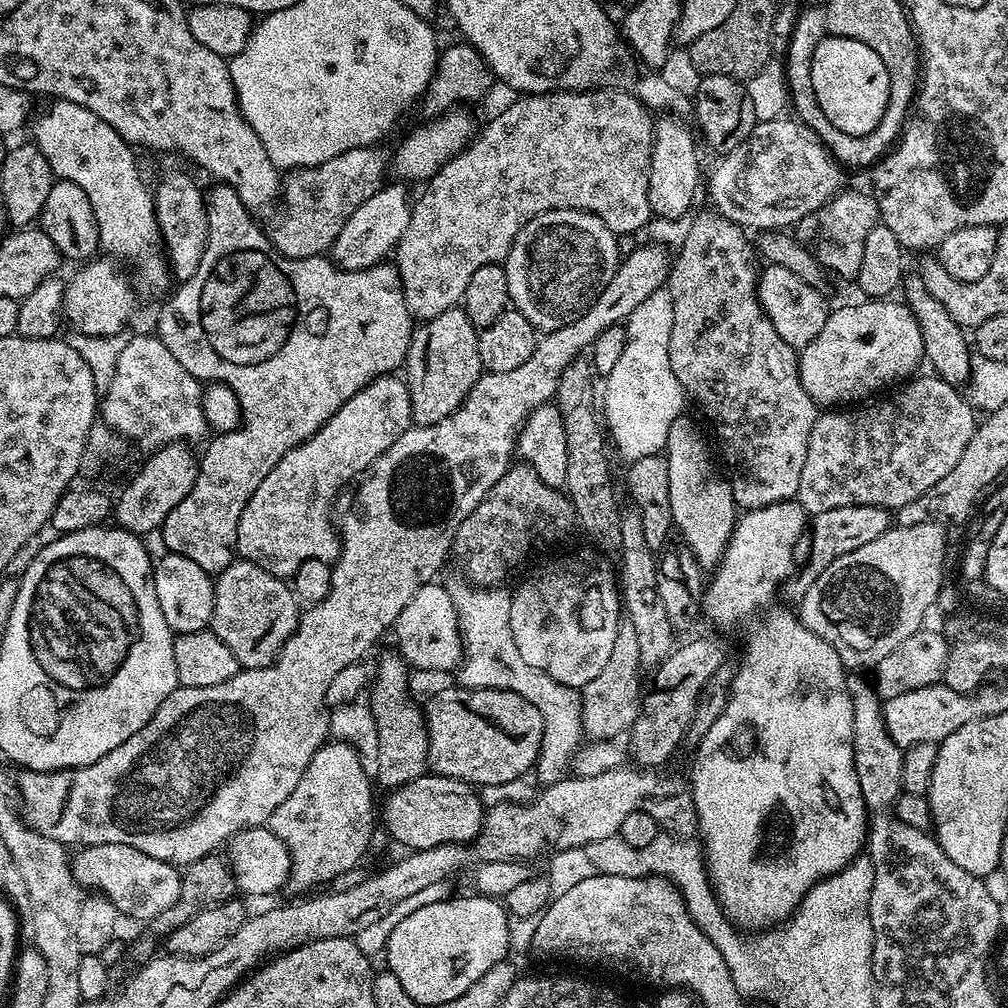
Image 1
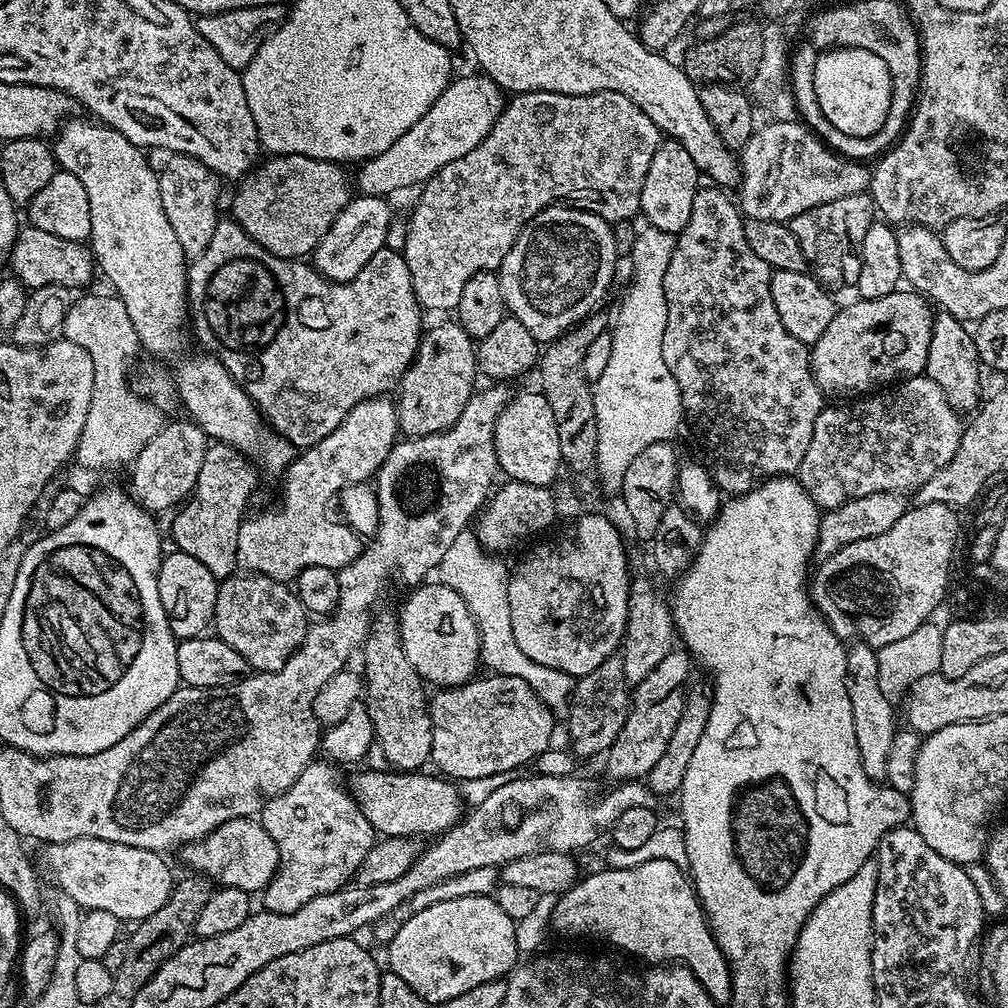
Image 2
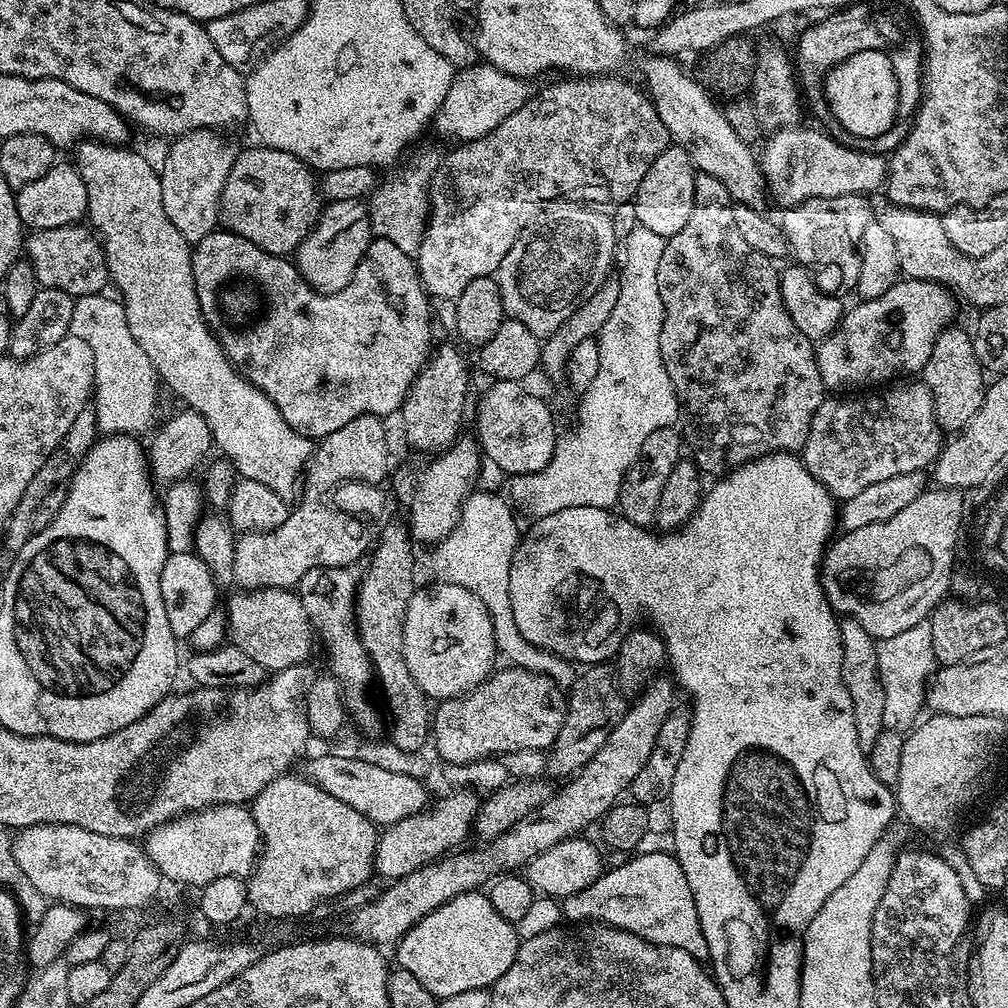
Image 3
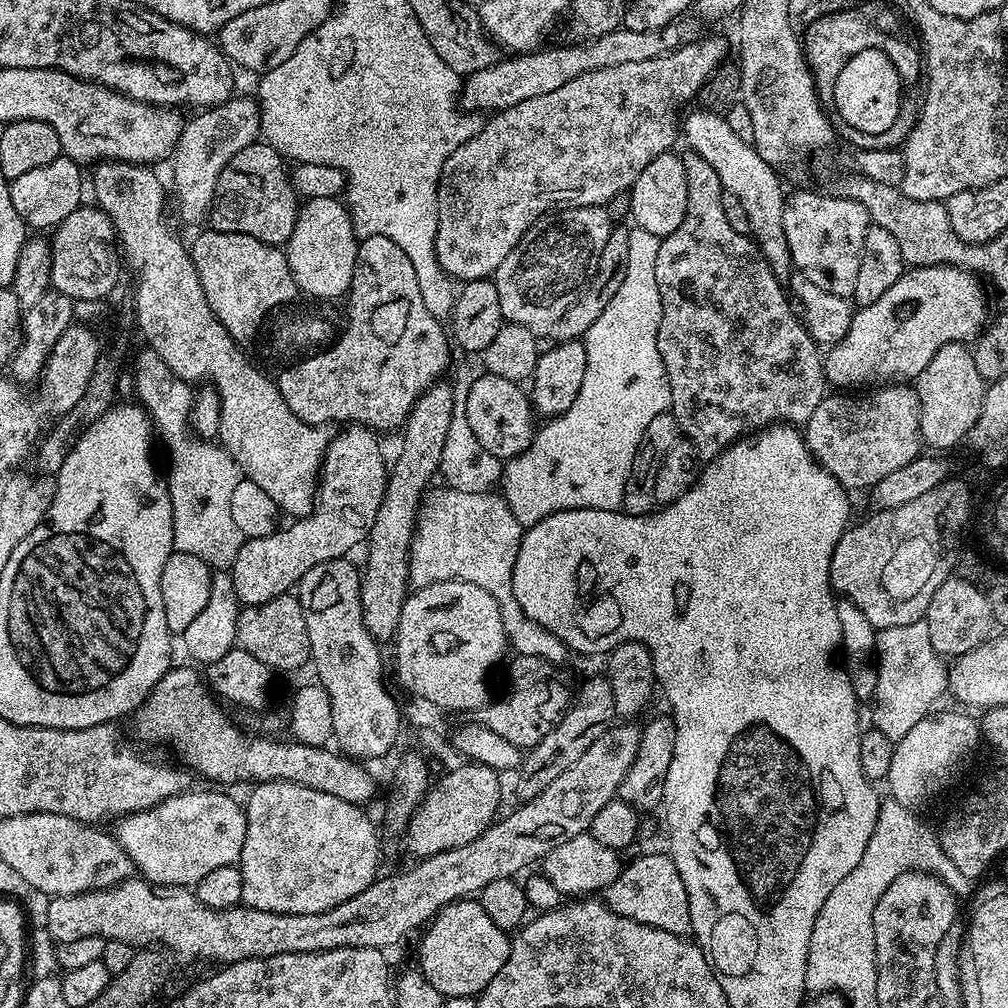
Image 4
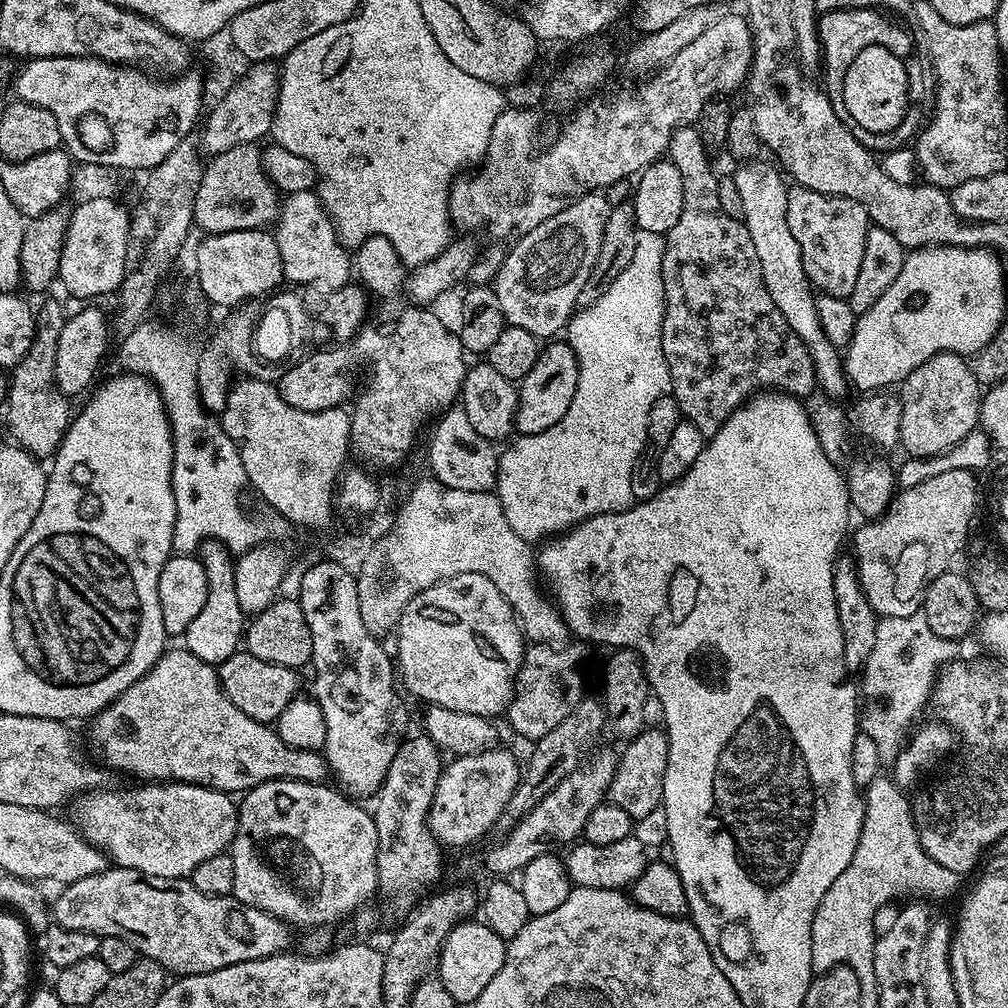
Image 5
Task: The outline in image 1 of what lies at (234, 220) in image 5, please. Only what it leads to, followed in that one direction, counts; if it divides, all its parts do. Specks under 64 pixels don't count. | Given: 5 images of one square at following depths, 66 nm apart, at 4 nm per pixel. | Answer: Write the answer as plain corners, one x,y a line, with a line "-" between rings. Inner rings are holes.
369,146
366,148
346,150
342,154
338,154
334,158
330,158
326,162
322,162
313,168
298,168
289,171
282,180
282,201
284,200
284,212
278,213
277,216
269,222
269,224
266,224
268,240
272,243
272,247
275,248
277,252
281,252
283,256
289,256
290,258
310,258
311,256
325,255
338,238
338,234
342,230
342,226
346,226
346,218
350,218
350,214
354,214
354,210
358,210
358,206
362,206
362,202
366,198
370,198
375,194
375,192
378,192
381,188
385,187
386,179
384,180
384,172
386,176
386,173
390,168
390,156
387,151
384,153
382,149
383,147
380,146

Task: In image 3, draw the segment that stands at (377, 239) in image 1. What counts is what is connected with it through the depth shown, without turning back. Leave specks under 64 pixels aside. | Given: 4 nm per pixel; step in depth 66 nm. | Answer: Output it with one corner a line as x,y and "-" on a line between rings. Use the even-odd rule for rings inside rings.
334,200
323,205
319,220
294,253
296,269
316,292
341,292
354,278
358,262
374,239
367,207
359,200

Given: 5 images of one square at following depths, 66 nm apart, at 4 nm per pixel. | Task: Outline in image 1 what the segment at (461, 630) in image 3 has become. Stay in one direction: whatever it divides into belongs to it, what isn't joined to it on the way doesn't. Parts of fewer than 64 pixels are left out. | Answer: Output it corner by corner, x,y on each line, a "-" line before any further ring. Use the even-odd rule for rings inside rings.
443,583
423,584
402,606
394,625
398,651
413,669
421,668
424,672
448,672
459,665
464,655
464,640
460,637
460,615
456,613
454,602

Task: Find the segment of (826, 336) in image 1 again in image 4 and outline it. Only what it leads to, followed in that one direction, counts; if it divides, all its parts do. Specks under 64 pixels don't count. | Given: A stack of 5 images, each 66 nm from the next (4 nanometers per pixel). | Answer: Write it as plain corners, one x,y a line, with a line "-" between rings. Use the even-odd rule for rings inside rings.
935,264
925,268
908,268
874,302
865,308
856,308
852,314
850,330
846,330
846,338
842,342
831,345
824,356
824,374
829,385
840,390
848,390
851,384
864,390
869,386
887,386
915,381
922,374
926,362
942,350
947,344
975,341
989,319
988,296
984,293
985,285
981,277
967,268
955,268
952,264

